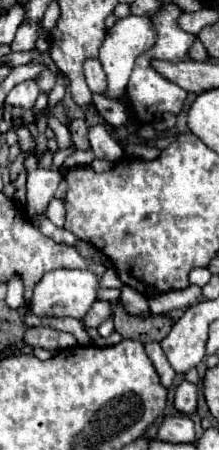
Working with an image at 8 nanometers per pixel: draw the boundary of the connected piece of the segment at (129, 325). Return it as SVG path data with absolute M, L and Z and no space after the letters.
M115 305L115 331L123 339L139 339L143 345L151 341L163 341L171 329L171 319L161 315L149 315L149 317L131 317L123 311L123 305Z

